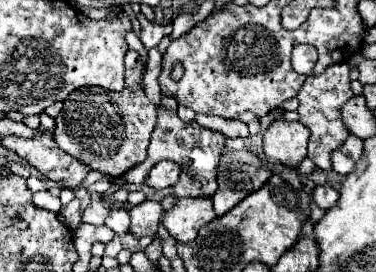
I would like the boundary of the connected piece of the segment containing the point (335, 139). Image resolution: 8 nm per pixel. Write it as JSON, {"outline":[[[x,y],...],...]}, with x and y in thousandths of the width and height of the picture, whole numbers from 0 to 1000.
{"outline":[[[918,228],[907,235],[886,235],[875,243],[859,272],[848,279],[816,279],[806,324],[795,331],[790,360],[795,360],[795,449],[811,456],[827,478],[827,507],[822,507],[822,559],[816,574],[838,596],[843,618],[854,625],[880,625],[880,566],[886,551],[896,551],[902,537],[912,537],[912,522],[928,507],[928,478],[918,471],[912,441],[907,441],[907,397],[923,368],[934,368],[944,346],[934,331],[934,287],[928,287],[928,243]]]}

